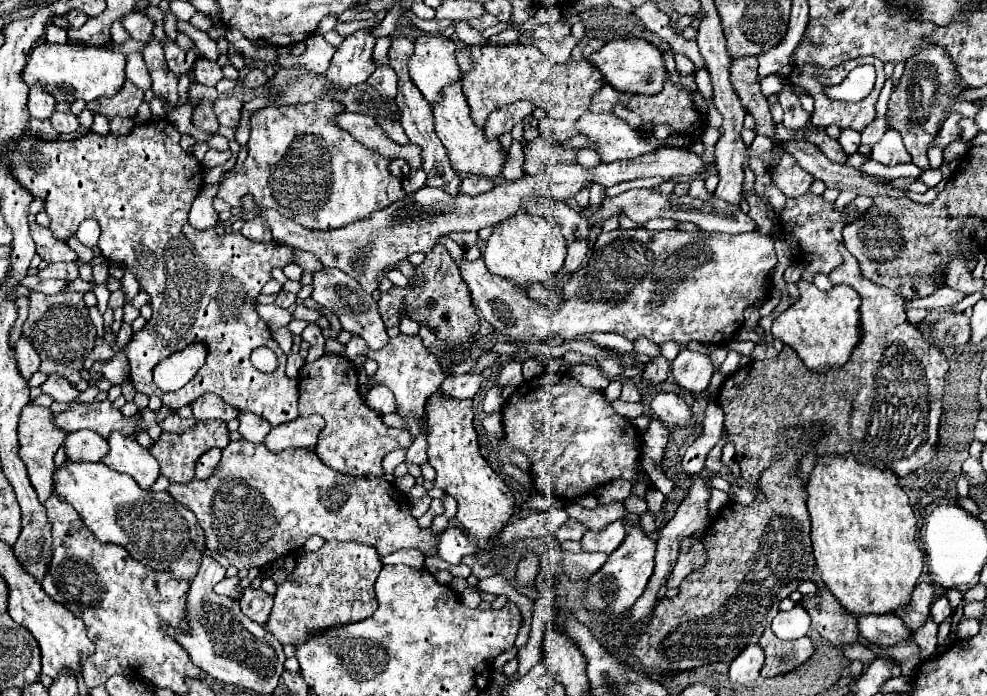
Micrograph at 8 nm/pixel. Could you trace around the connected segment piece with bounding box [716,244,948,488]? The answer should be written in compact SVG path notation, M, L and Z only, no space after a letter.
M842 244L840 254L844 262L832 274L828 274L828 278L834 284L852 286L862 298L862 340L856 352L852 352L848 364L844 368L836 368L836 372L826 372L824 376L820 376L818 372L808 372L796 352L784 346L784 352L776 356L776 360L750 362L736 374L728 376L718 392L716 402L726 414L724 424L728 428L730 442L736 446L736 464L740 466L742 478L752 488L756 488L756 476L760 474L760 468L768 468L768 460L772 460L772 448L776 446L780 428L784 428L784 424L792 424L792 420L820 420L820 416L828 420L828 436L824 436L824 440L820 440L820 444L816 444L816 448L808 452L804 464L800 466L800 476L804 476L804 480L808 480L816 458L832 452L852 452L860 464L878 466L882 470L892 468L900 478L918 470L920 466L926 466L936 456L940 442L938 430L942 424L942 396L948 360L936 344L928 342L928 338L906 320L904 300L896 296L896 292L884 286L876 286L874 282L864 278L860 274L858 260L848 254Z

